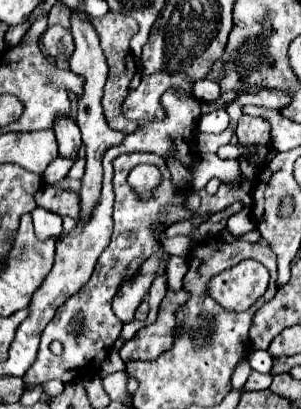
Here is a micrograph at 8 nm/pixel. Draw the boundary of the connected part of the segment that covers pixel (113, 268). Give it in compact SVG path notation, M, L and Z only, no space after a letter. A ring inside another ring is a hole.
M122 154L114 160L114 234L108 244L108 248L100 254L92 278L76 292L72 294L56 312L52 322L44 328L40 348L36 362L30 366L30 370L22 376L26 384L40 384L48 380L60 380L64 384L74 380L88 380L94 378L94 374L100 372L102 360L112 350L114 340L120 336L122 320L112 314L112 298L122 284L122 280L128 280L134 276L138 266L150 258L158 248L154 246L154 236L148 230L150 218L158 222L172 224L178 214L182 214L182 194L184 188L176 188L170 182L170 172L166 168L166 162L158 158L156 154ZM138 164L154 164L162 172L160 184L152 190L152 196L142 200L128 184L128 172ZM58 340L62 344L62 354L52 354L50 344Z

